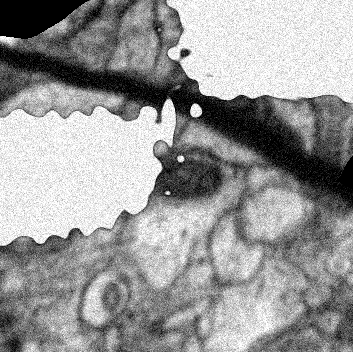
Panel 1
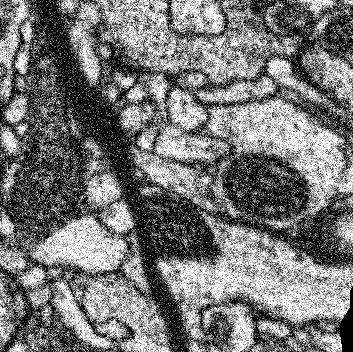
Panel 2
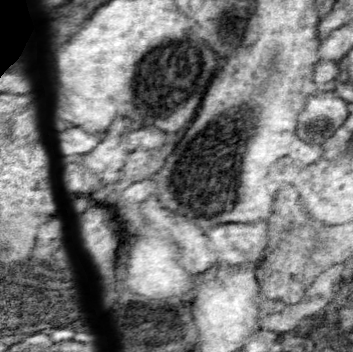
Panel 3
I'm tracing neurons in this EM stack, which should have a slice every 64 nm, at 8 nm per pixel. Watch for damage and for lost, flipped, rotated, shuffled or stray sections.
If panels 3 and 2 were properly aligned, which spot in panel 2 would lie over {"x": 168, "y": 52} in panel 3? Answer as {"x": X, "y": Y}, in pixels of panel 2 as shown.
{"x": 287, "y": 185}

